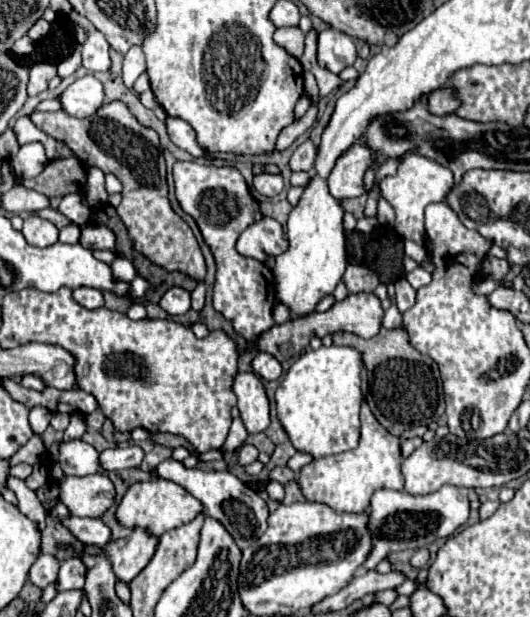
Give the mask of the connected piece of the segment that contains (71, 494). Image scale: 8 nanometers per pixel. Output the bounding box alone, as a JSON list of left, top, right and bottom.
[60,472,114,518]

